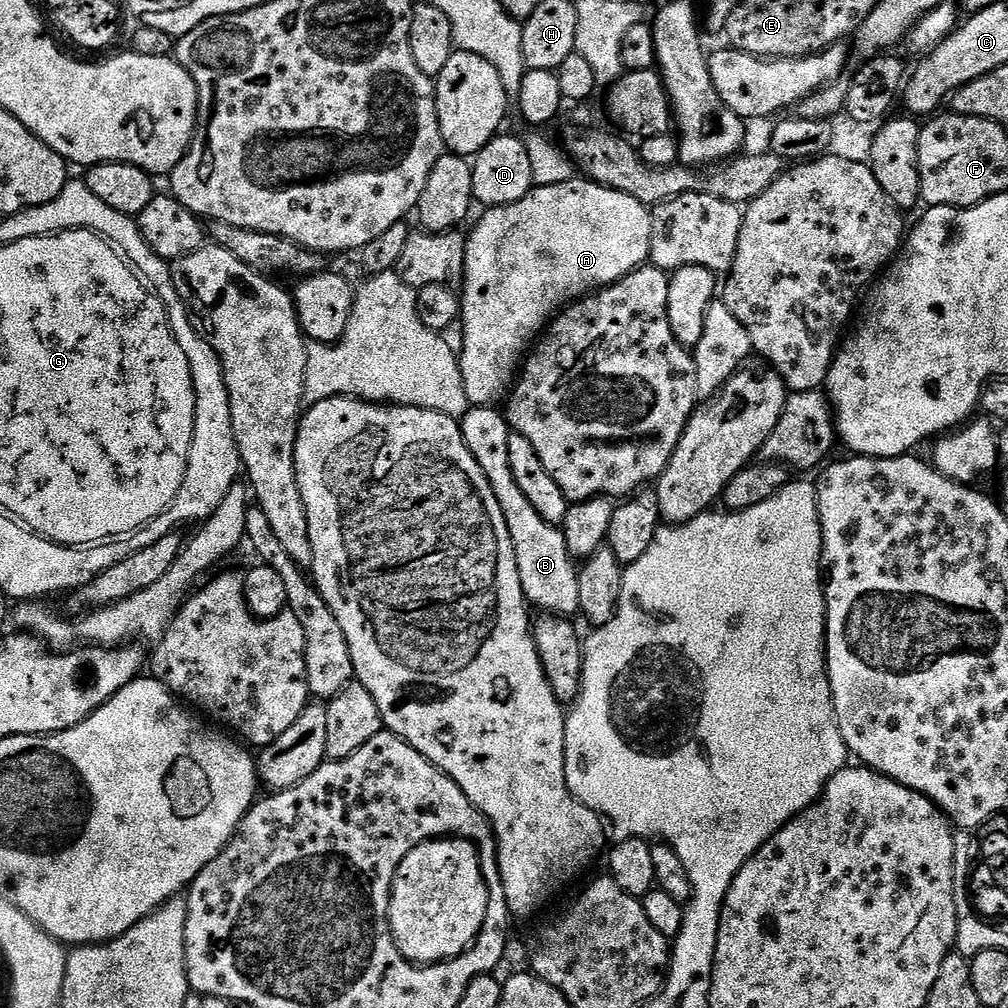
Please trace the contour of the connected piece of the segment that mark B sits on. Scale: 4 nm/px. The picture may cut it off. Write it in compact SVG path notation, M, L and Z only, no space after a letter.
M496 406L469 407L468 413L460 420L460 429L470 454L474 454L478 466L482 466L482 474L486 474L490 482L490 490L494 490L494 498L498 498L498 506L502 506L506 530L510 530L510 542L514 546L518 578L522 582L525 601L533 609L541 608L539 611L544 614L575 617L580 610L578 602L580 574L577 561L566 546L563 531L557 525L546 522L534 510L534 506L530 506L526 494L518 490L518 482L514 482L514 473L510 471L509 453L512 432L505 413Z

